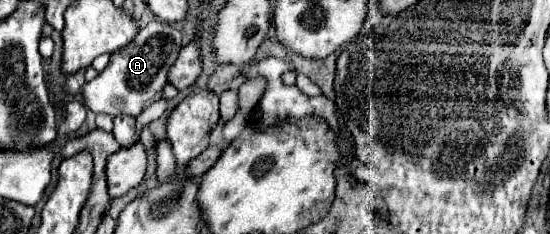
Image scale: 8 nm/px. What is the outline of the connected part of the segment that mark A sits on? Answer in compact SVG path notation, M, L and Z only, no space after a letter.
M157 20L149 22L137 36L121 50L111 54L111 60L103 72L97 74L91 82L83 84L83 102L95 114L103 112L109 116L131 114L139 116L143 104L157 98L167 84L167 72L173 66L177 54L181 50L181 32L171 24L161 24Z

